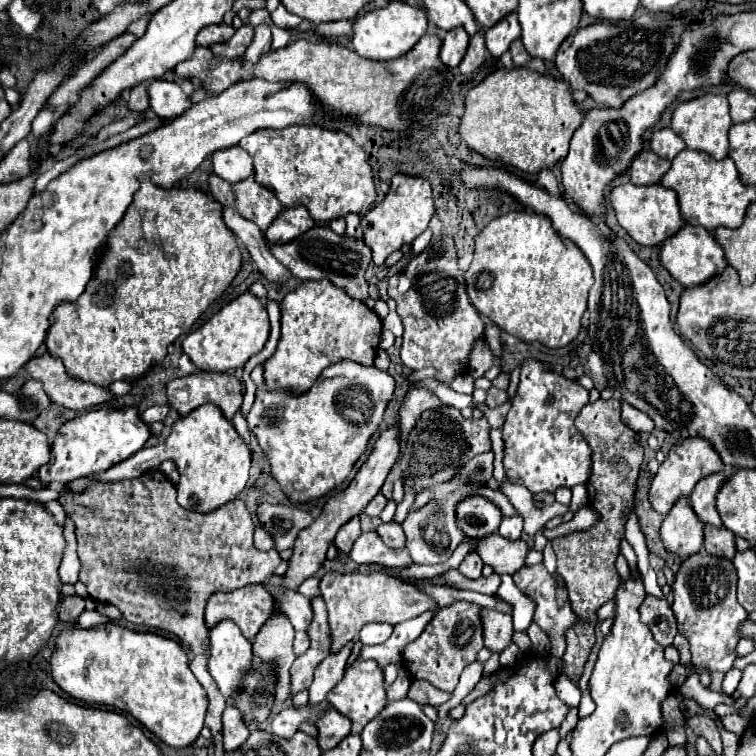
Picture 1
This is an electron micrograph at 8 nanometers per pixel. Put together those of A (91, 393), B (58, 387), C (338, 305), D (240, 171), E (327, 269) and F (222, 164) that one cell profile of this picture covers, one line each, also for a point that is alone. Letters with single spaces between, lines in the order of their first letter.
A B
C
D F
E

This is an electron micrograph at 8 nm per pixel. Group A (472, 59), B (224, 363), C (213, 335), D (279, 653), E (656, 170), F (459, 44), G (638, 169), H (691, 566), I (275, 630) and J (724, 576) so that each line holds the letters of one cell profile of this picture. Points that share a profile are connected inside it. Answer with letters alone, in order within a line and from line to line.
A
B C
D I
E G
F
H J

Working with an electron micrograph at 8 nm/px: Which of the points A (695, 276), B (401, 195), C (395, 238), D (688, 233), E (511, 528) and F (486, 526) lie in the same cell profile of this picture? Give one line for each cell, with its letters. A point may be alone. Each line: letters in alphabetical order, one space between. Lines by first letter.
A D
B C
E
F

